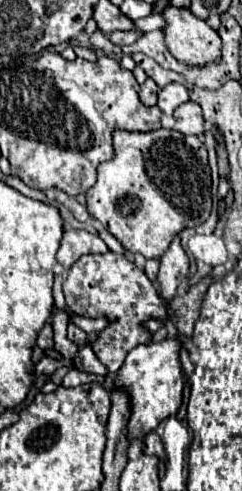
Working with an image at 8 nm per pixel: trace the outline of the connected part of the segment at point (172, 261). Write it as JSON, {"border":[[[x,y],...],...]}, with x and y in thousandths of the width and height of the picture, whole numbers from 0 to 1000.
{"border":[[[719,485],[678,521],[661,525],[661,554],[653,554],[653,578],[661,578],[661,607],[694,619],[727,595],[752,570],[777,566],[777,521],[744,497],[744,485]]]}

